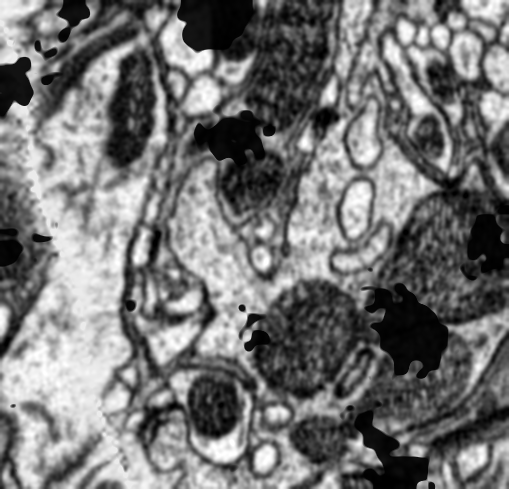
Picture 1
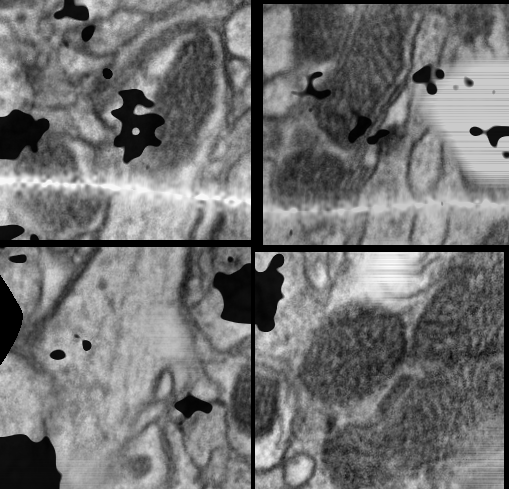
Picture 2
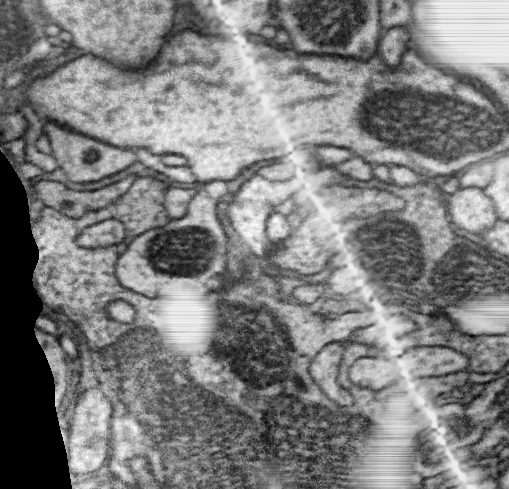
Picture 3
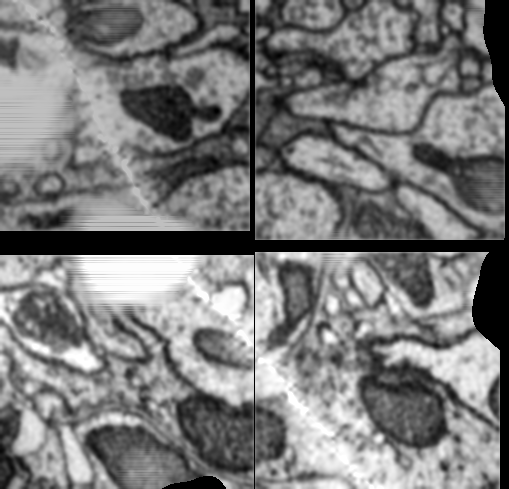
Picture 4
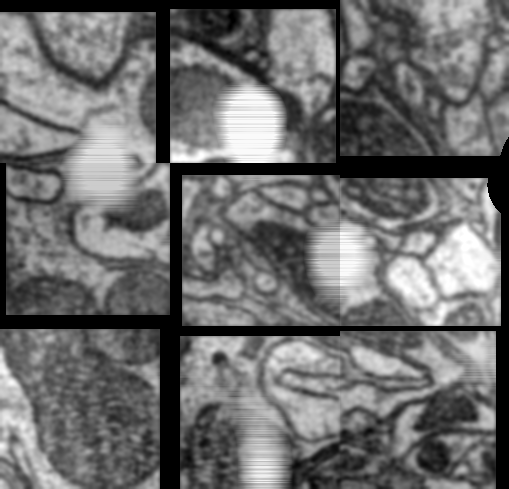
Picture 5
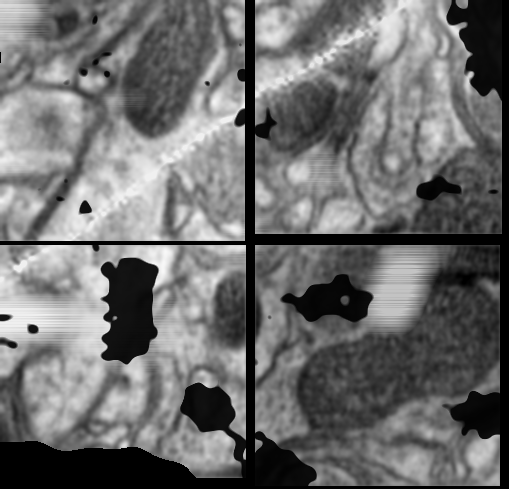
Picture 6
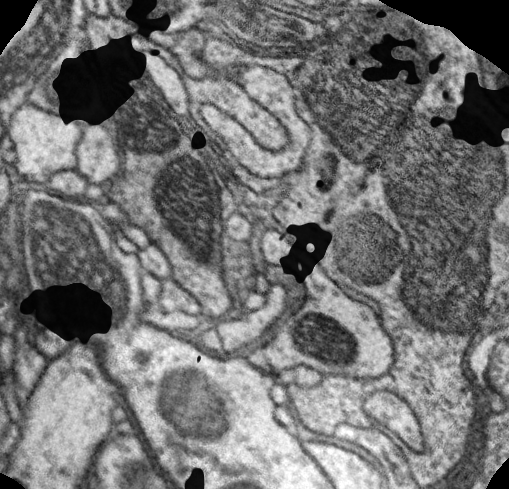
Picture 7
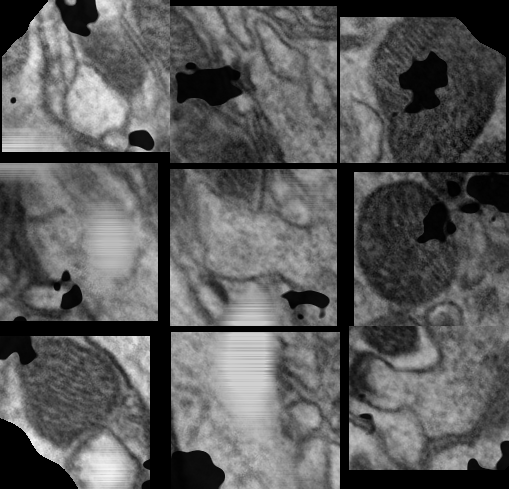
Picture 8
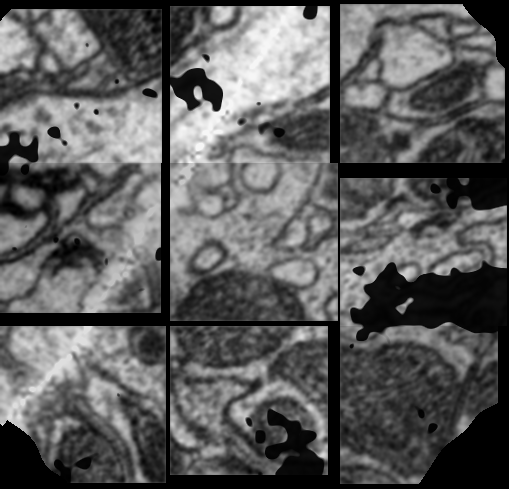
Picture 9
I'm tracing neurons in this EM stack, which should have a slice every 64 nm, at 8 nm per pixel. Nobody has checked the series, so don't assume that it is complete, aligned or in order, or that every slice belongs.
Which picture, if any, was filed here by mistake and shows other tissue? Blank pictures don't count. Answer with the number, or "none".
4

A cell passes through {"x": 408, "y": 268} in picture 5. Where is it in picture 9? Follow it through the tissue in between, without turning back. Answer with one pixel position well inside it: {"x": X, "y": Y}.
{"x": 371, "y": 98}

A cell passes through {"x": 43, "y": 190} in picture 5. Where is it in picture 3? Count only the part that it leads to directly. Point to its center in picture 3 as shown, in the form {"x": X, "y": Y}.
{"x": 111, "y": 232}

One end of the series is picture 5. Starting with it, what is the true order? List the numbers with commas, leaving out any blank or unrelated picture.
5, 7, 6, 3, 2, 1, 8, 9

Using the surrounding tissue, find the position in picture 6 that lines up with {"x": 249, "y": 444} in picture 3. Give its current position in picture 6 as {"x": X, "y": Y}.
{"x": 436, "y": 300}

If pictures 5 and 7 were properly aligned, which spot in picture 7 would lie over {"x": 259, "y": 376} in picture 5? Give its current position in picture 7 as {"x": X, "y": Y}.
{"x": 296, "y": 152}

